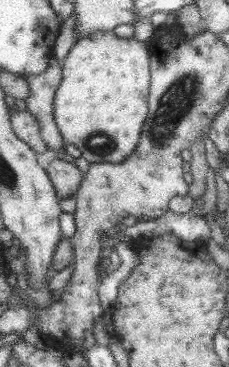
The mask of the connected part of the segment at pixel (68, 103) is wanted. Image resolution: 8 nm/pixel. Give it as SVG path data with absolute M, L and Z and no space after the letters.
M113 30L110 31L93 31L86 37L79 38L74 44L74 47L67 53L65 58L61 61L61 84L57 87L54 98L54 119L57 123L57 128L60 130L61 136L65 143L72 143L80 152L82 157L90 164L96 163L110 163L111 165L118 165L124 162L132 153L135 153L140 136L142 135L142 128L147 118L148 111L148 94L151 82L150 73L150 54L148 42L140 41L134 38L119 37L114 34Z

